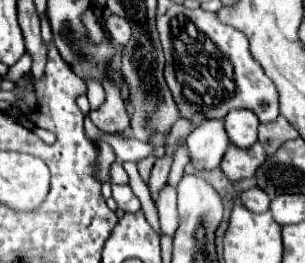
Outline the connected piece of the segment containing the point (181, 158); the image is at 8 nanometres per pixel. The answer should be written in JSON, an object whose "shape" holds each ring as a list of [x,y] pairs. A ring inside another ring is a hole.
{"shape":[[[183,144],[179,149],[177,149],[174,155],[171,174],[169,174],[169,180],[167,180],[167,184],[169,184],[169,186],[177,186],[177,184],[179,184],[179,180],[181,180],[183,172],[185,172],[185,166],[189,164],[190,160],[191,158],[189,158],[187,146]]]}

